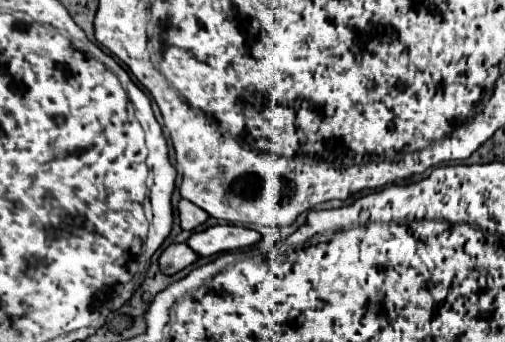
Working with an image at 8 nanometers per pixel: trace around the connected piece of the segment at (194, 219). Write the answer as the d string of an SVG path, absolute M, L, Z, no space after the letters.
M185 199L179 201L179 225L183 231L193 231L201 223L205 223L207 217L209 215L197 205L193 205L191 201L185 201Z

